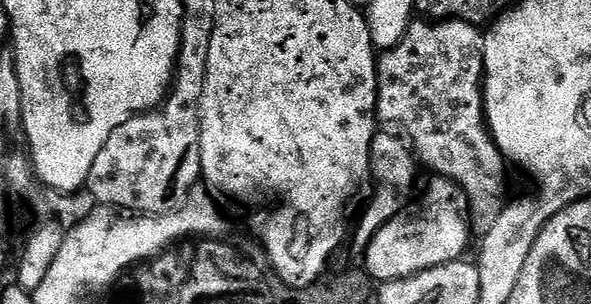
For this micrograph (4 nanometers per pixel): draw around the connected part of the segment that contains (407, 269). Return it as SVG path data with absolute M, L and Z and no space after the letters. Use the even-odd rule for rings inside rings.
M432 174L427 178L429 180L424 185L419 185L411 203L401 208L394 219L387 220L378 234L374 234L366 253L366 271L373 281L410 278L422 270L449 264L465 255L474 227L468 195L445 176Z

